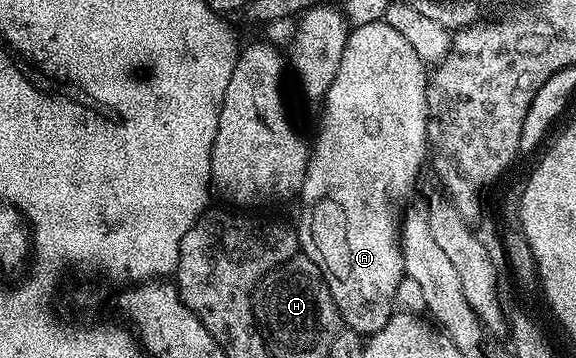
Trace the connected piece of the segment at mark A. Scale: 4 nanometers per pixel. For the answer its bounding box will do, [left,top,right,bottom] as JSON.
[295,20,430,336]

